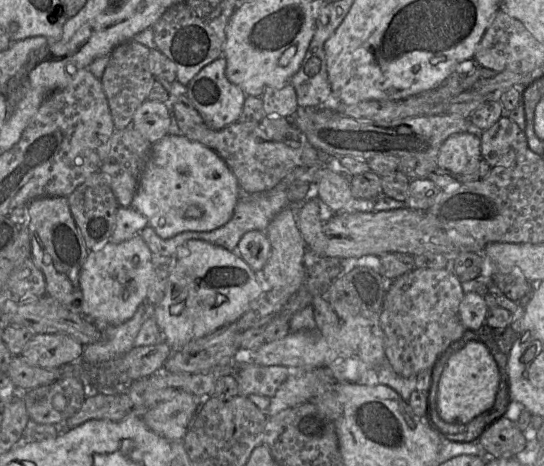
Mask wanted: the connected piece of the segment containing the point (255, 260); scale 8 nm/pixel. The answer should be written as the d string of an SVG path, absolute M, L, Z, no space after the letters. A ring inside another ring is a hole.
M253 230L246 232L238 243L238 255L254 272L261 271L271 251L271 245L265 232Z

